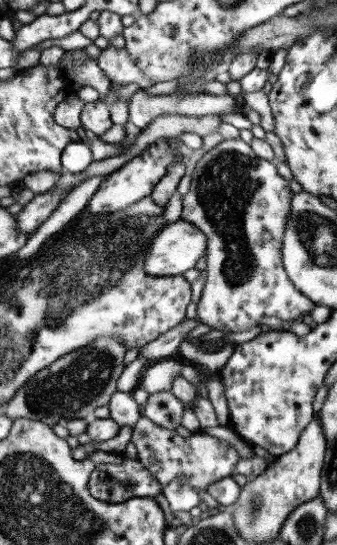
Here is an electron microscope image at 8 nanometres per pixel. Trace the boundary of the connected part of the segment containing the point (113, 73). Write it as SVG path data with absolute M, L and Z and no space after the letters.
M107 46L102 49L100 56L94 61L104 72L111 84L122 85L134 83L142 90L153 85L152 80L148 80L128 58L125 48L112 48Z

